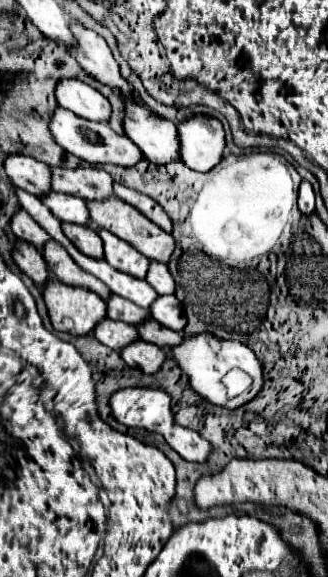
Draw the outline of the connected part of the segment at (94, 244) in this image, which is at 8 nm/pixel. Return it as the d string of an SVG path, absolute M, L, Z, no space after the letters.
M63 223L63 231L75 243L75 247L81 253L87 253L87 257L103 259L103 241L101 241L101 237L93 229L81 227L81 225Z

